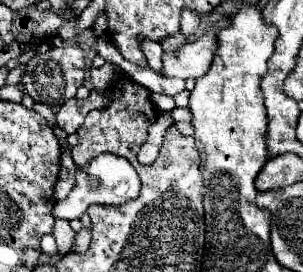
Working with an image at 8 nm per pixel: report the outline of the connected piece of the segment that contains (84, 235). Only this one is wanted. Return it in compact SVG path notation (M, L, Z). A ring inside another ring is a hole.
M82 229L76 233L74 237L74 247L72 247L72 253L80 253L80 251L86 251L90 245L90 229Z

